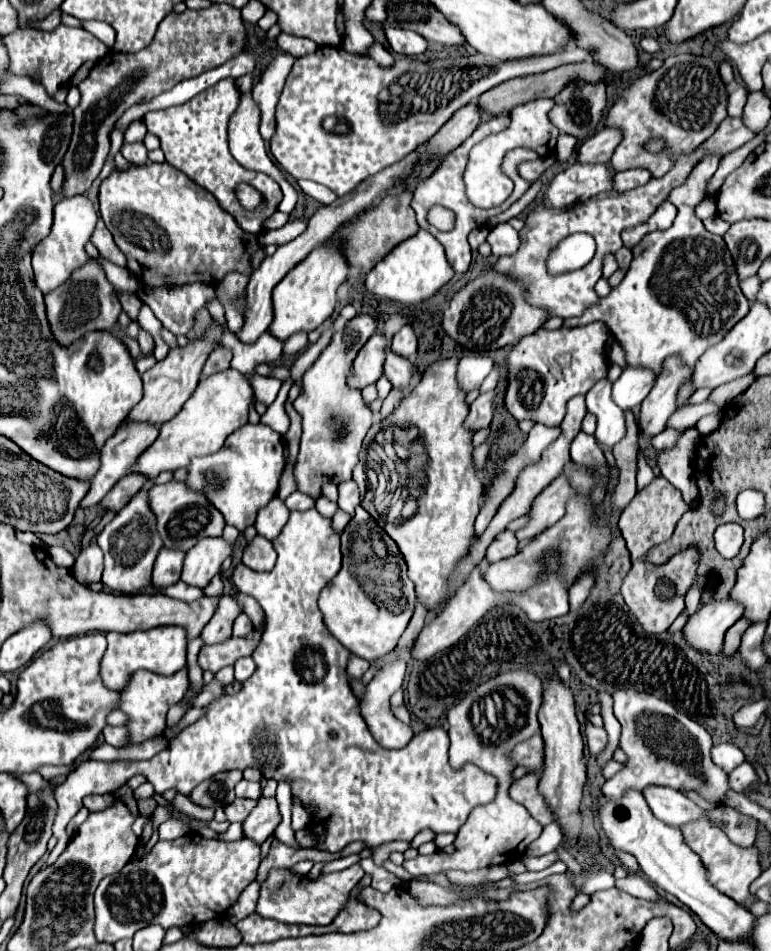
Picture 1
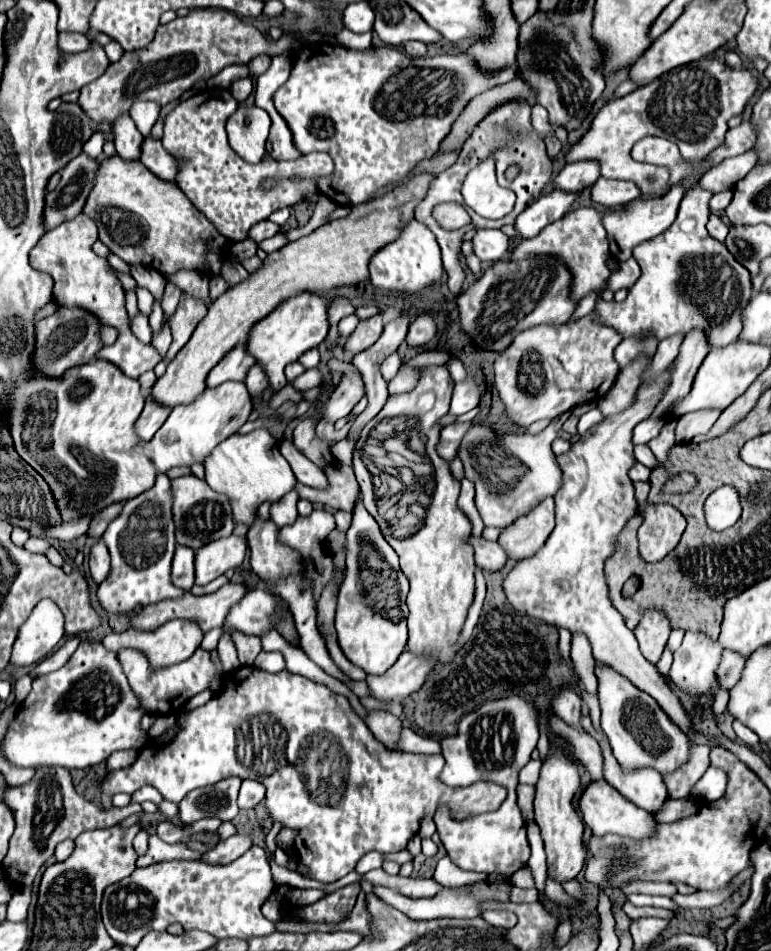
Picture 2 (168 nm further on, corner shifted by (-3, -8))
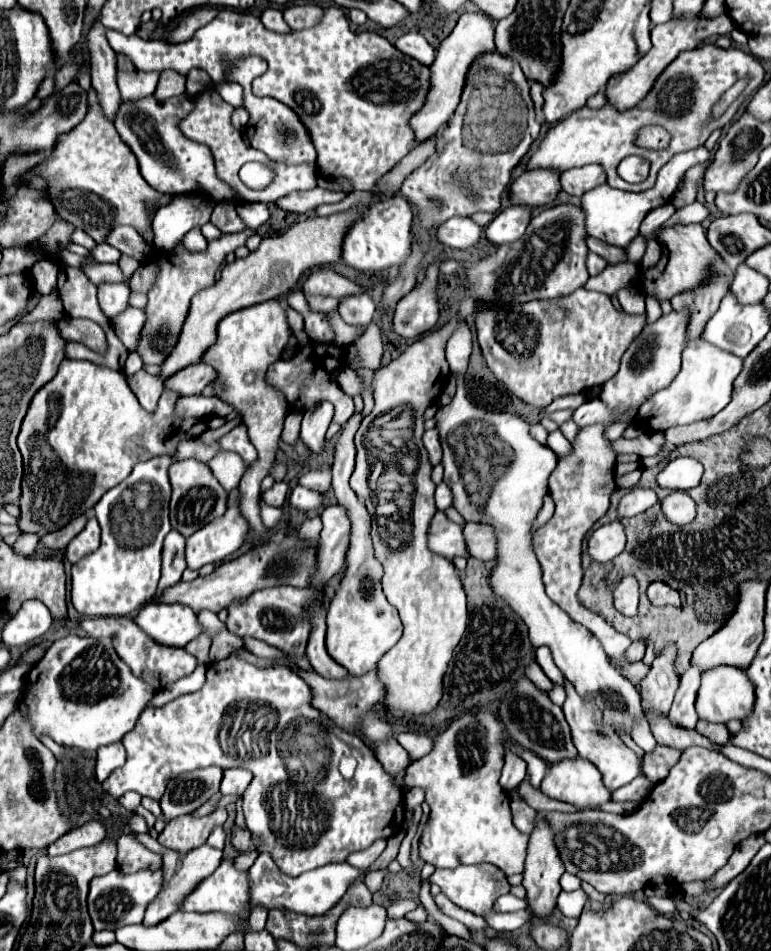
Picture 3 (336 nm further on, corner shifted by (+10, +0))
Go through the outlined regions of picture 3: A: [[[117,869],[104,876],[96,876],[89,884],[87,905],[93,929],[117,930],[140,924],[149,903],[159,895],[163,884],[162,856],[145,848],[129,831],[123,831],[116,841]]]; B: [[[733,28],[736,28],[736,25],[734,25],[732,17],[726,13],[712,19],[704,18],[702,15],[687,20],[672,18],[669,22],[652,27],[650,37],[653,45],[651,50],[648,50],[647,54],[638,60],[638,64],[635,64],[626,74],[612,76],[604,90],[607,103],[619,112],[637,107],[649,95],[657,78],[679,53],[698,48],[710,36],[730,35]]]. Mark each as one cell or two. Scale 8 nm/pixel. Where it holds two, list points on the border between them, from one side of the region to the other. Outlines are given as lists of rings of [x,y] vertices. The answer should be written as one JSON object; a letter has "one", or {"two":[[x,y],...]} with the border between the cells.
{"A":{"two":[[117,869],[124,873],[160,869]]},"B":"one"}

